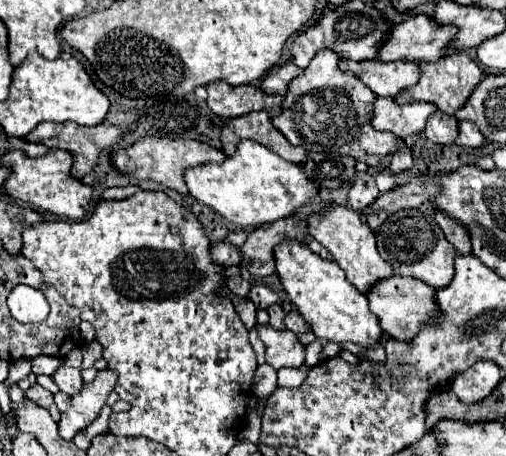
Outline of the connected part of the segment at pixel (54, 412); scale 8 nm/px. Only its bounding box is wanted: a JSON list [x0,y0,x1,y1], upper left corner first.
[25,383,59,421]

